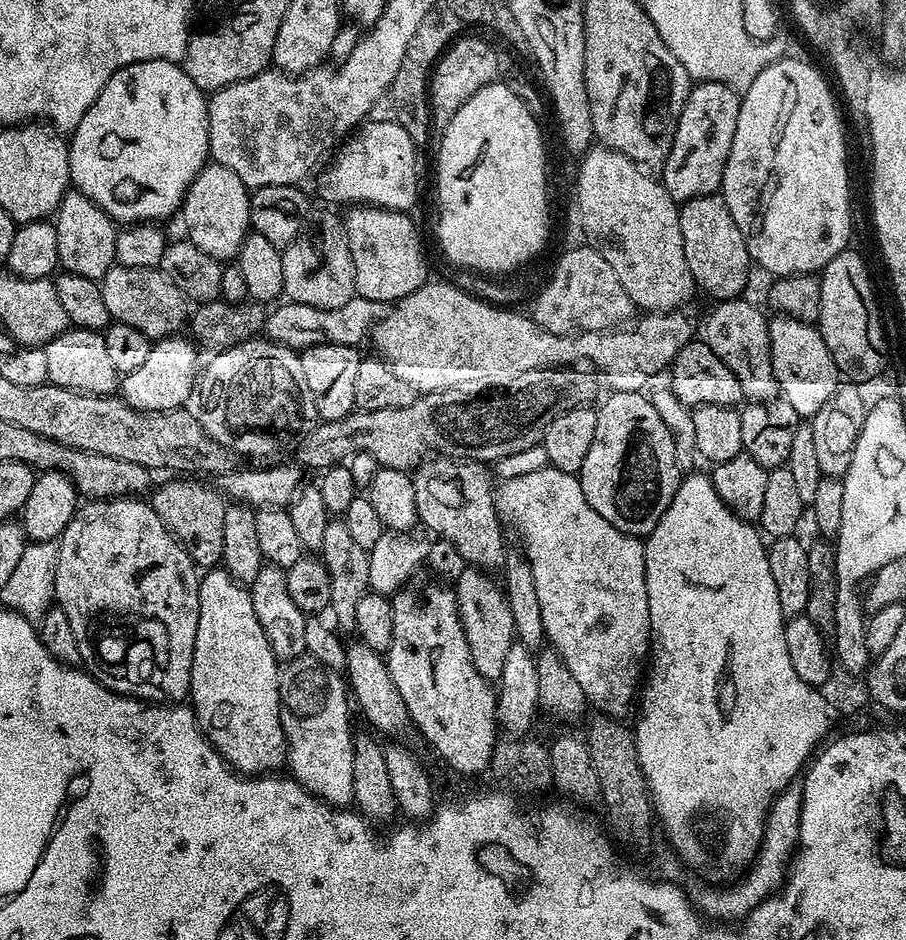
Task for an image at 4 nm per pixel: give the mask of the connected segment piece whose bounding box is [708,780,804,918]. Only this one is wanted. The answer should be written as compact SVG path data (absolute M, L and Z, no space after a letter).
M795 780L783 789L769 805L764 825L764 838L755 862L749 867L744 881L734 888L726 886L718 889L712 884L708 892L712 895L712 914L716 918L741 917L757 908L762 901L779 891L787 879L787 869L795 853L800 836L801 802L804 786Z

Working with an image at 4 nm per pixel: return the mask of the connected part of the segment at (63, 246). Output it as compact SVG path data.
M69 190L54 213L54 223L58 234L59 267L65 272L100 282L116 264L116 221L90 198L86 198L86 194Z

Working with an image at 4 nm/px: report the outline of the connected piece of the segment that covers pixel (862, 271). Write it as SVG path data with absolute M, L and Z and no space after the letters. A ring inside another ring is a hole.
M853 250L837 254L822 269L820 289L822 306L818 327L837 369L853 381L872 380L888 364L890 347L884 335L885 321L876 309L876 296L872 293L872 280L864 260Z

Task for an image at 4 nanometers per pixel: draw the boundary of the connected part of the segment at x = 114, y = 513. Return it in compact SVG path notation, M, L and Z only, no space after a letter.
M117 496L106 500L94 500L77 507L75 516L66 526L66 530L58 537L58 570L54 578L56 587L55 603L66 610L66 618L70 618L70 626L74 630L74 638L78 638L78 650L83 667L89 676L94 677L102 686L106 686L118 696L135 696L145 702L164 702L176 706L189 699L192 691L192 663L194 662L194 638L198 634L198 590L200 576L190 554L177 542L171 530L164 525L162 518L153 510L151 503L144 498Z

